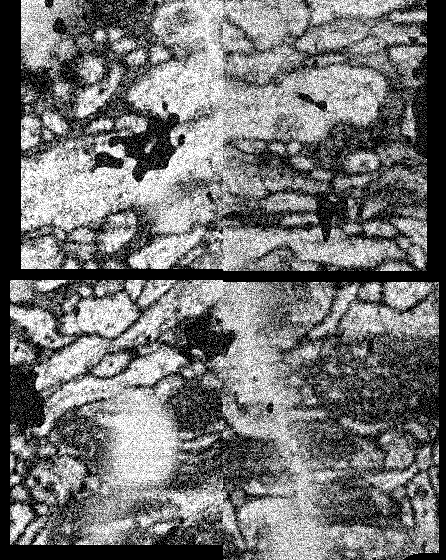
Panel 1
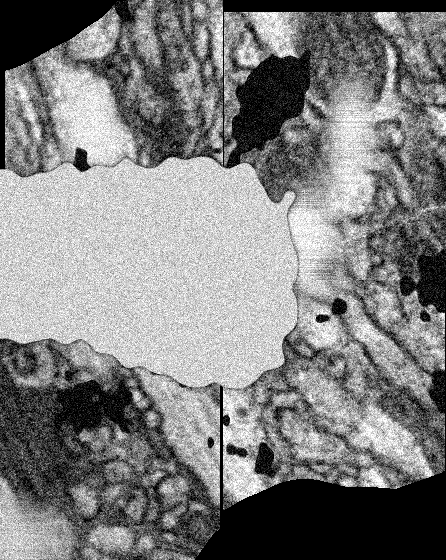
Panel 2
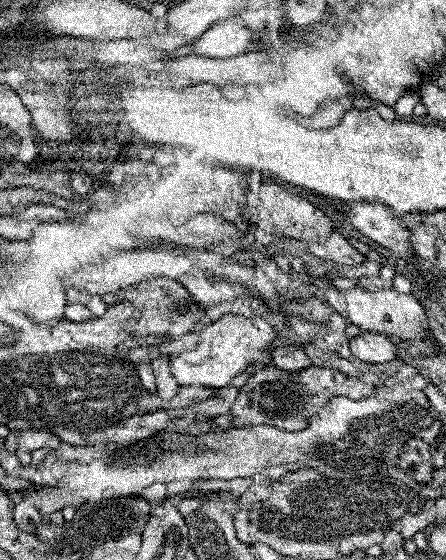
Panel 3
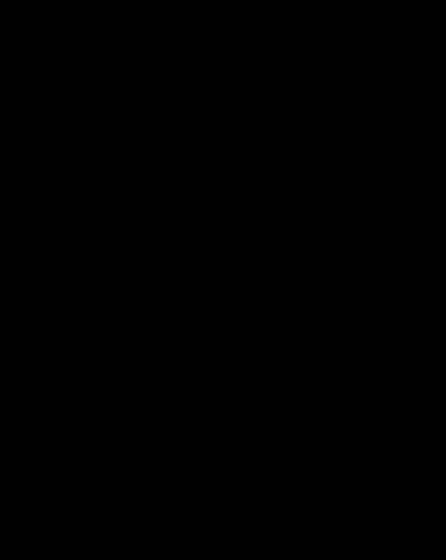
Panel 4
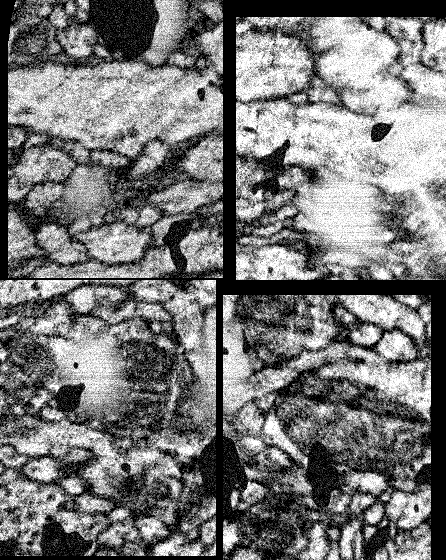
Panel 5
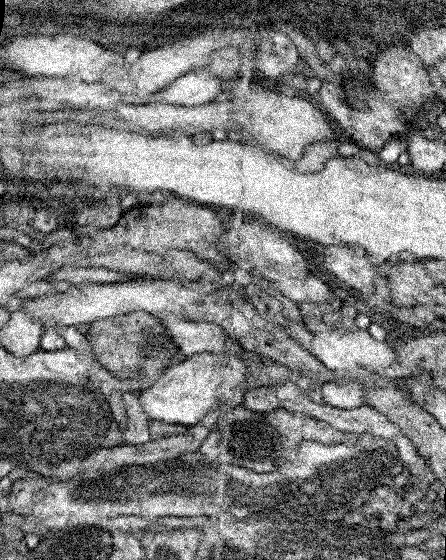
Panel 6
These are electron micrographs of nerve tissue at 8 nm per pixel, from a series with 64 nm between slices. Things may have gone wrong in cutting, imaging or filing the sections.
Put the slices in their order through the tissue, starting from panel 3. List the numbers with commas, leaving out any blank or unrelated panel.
3, 6, 1, 5, 2

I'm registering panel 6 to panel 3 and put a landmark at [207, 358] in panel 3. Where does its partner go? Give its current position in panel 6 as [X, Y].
[179, 394]

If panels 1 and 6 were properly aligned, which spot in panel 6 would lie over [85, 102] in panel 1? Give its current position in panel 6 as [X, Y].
[365, 127]

